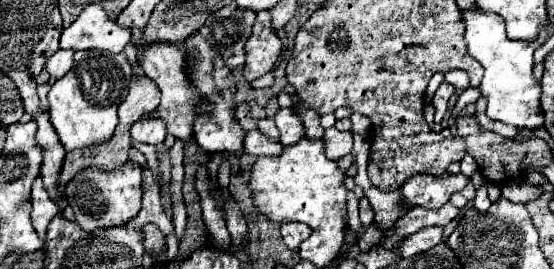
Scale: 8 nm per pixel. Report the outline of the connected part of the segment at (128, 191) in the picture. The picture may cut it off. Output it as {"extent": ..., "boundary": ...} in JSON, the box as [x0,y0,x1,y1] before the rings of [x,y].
{"extent":[66,161,142,231],"boundary":[[[134,161],[124,163],[124,167],[102,173],[102,171],[80,171],[66,189],[66,203],[76,215],[76,223],[84,231],[94,231],[98,227],[120,227],[138,215],[142,209],[142,167]]]}

